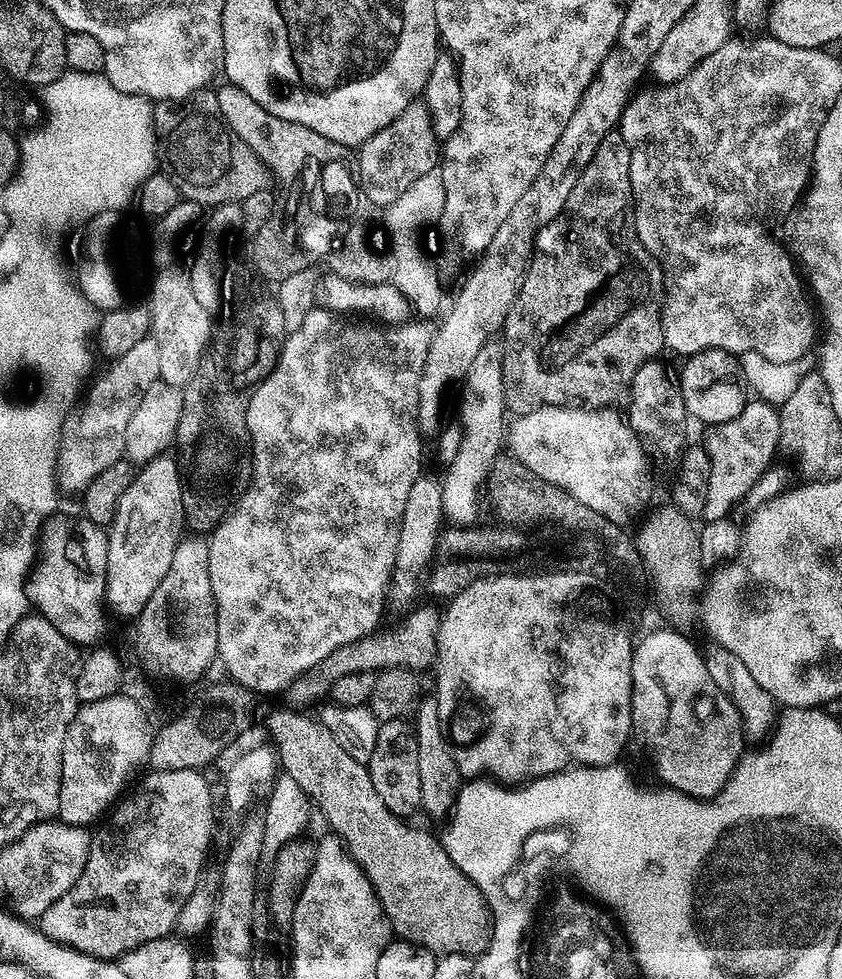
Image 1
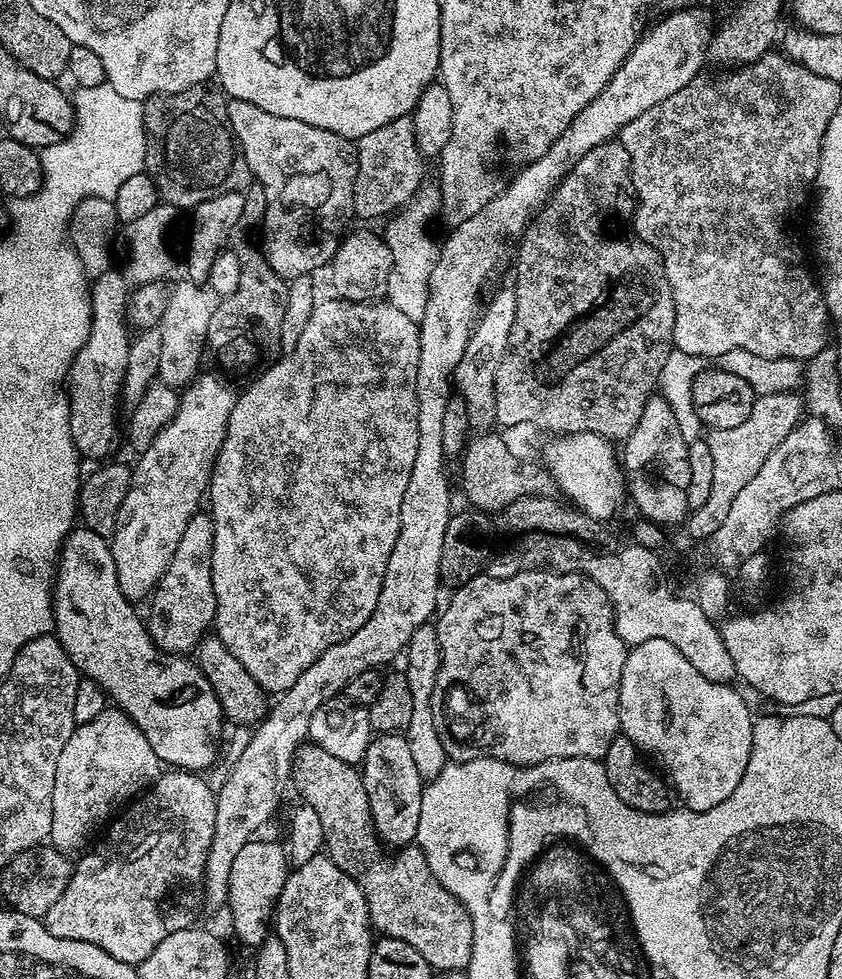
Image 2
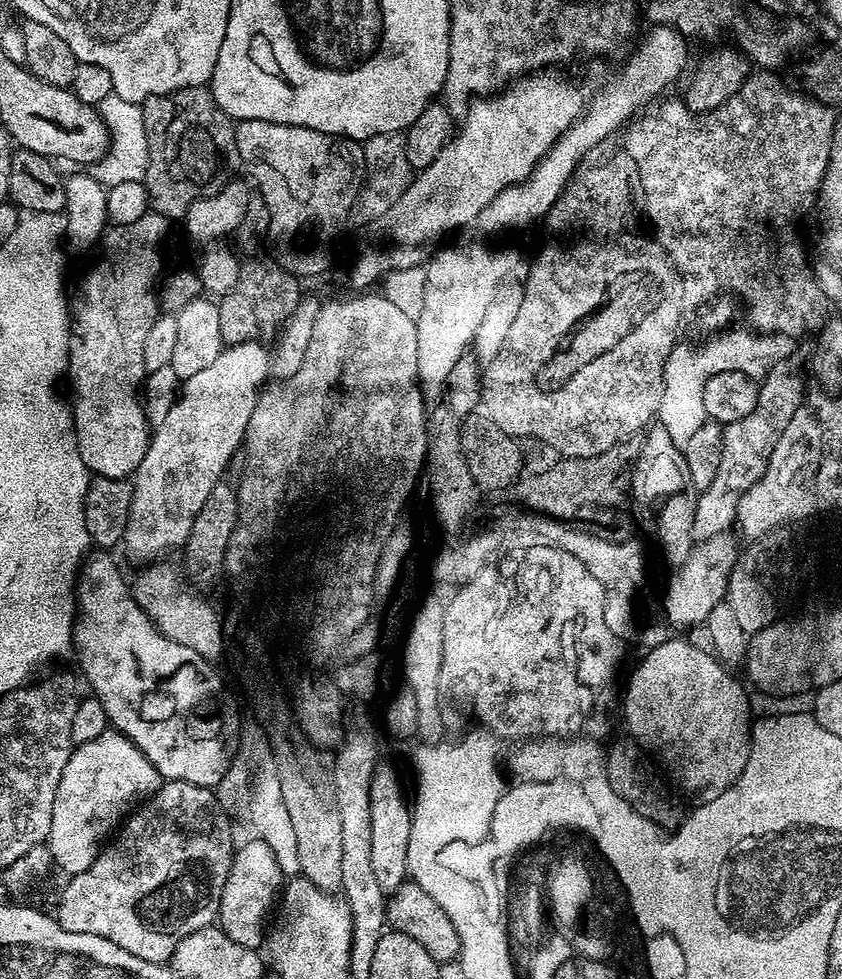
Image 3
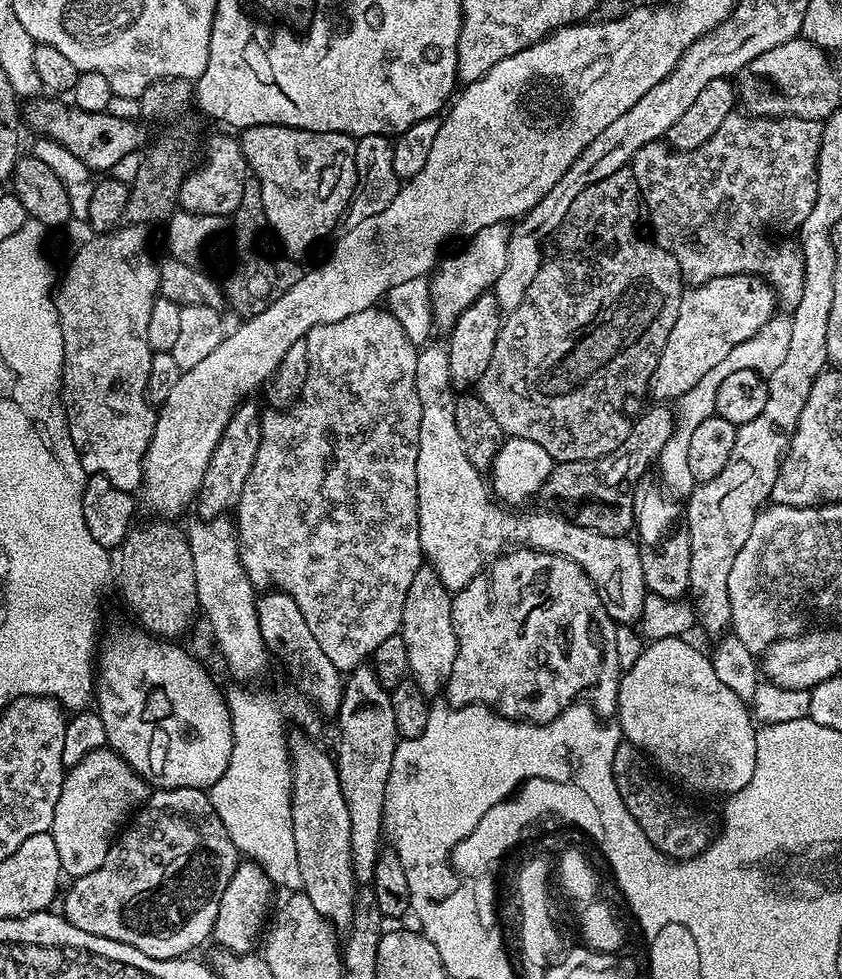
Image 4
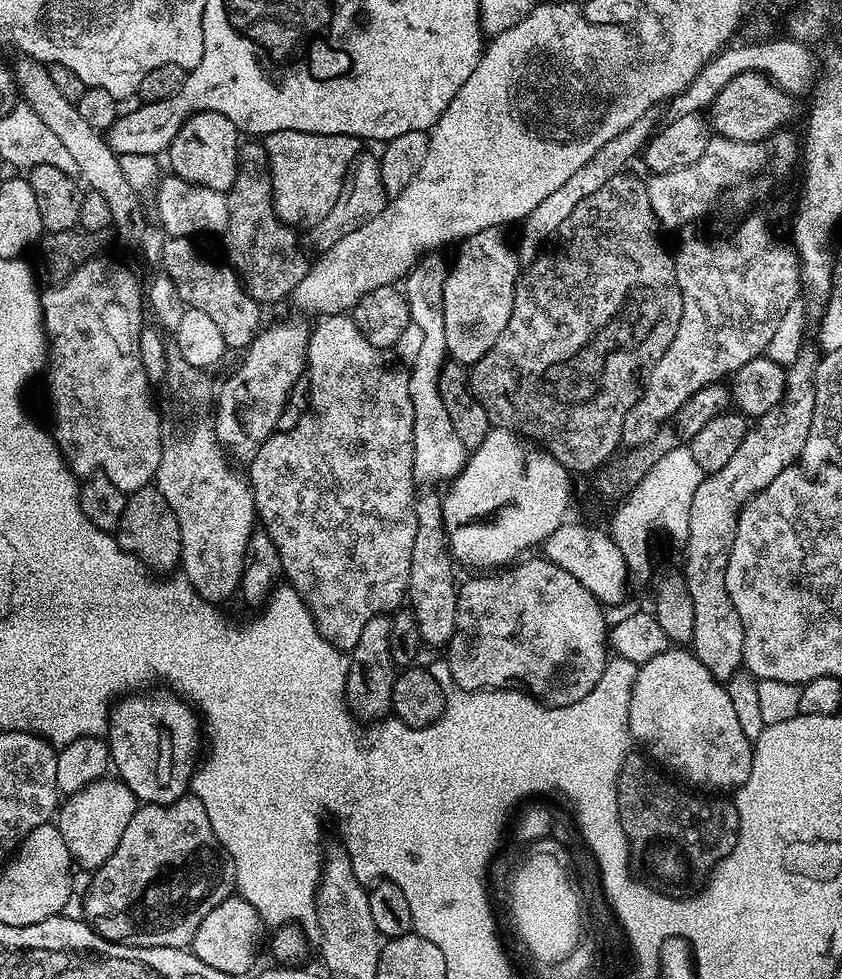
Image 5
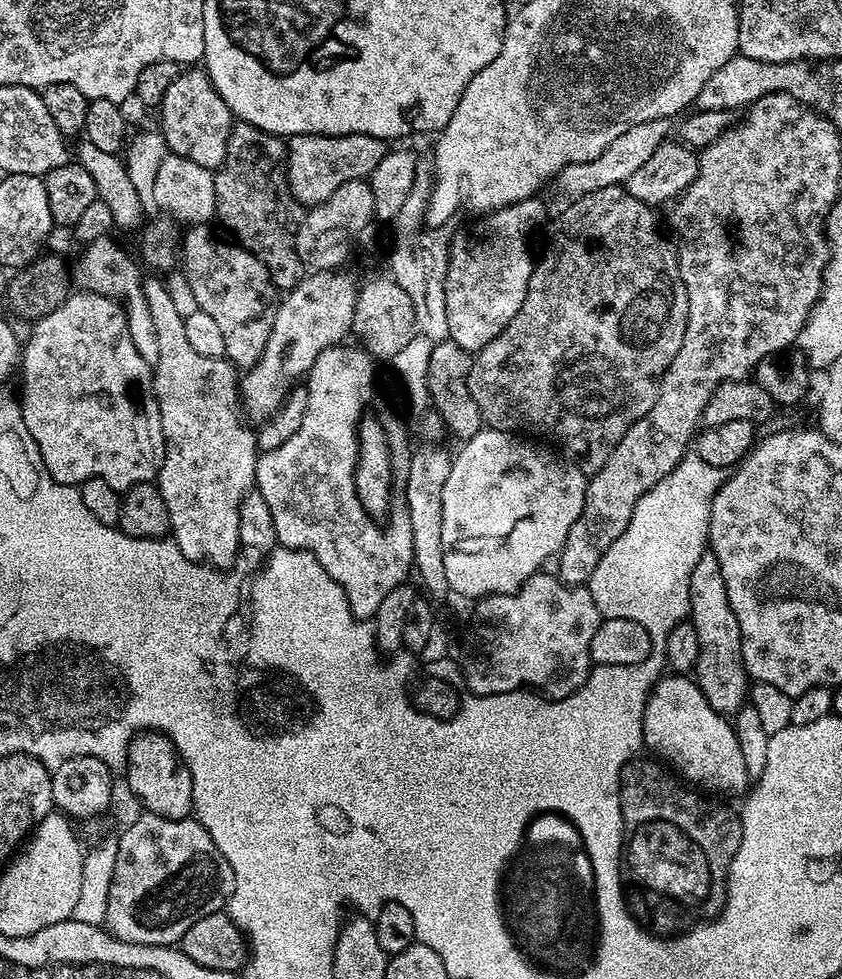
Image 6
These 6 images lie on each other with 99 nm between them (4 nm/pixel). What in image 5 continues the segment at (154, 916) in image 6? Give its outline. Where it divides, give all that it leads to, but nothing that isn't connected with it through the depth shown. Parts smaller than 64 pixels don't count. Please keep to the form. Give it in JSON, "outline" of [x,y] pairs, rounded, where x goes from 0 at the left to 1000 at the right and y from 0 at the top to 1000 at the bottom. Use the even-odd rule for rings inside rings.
{"outline":[[[220,811],[201,821],[173,821],[163,824],[159,836],[154,836],[154,844],[150,844],[145,852],[145,860],[140,860],[140,868],[135,868],[135,872],[126,876],[124,884],[108,892],[105,911],[100,914],[99,939],[114,949],[118,956],[125,956],[138,964],[152,964],[157,968],[223,968],[240,940],[260,922],[277,914],[279,905],[278,880],[264,864],[264,860],[259,860],[259,852],[254,852],[254,844],[249,844],[249,836],[245,836],[245,823],[240,823],[240,819],[230,811]]]}

